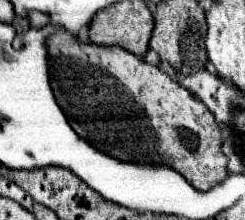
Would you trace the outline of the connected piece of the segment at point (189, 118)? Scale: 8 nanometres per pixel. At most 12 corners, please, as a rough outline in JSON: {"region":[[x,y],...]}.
{"region":[[46,40],[74,132],[198,190],[228,174],[214,114],[122,46]]}

